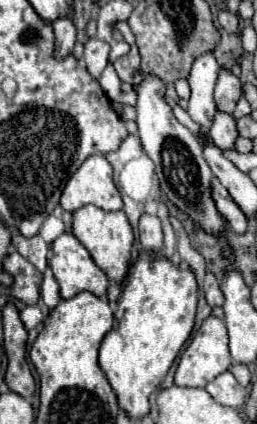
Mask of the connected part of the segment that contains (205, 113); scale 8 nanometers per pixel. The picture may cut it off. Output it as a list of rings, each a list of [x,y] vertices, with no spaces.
[[[207,51],[193,61],[193,69],[189,75],[191,97],[187,113],[193,121],[201,125],[203,133],[209,131],[209,121],[213,121],[213,113],[217,109],[213,99],[217,75],[219,75],[219,63],[215,61],[213,51]]]

